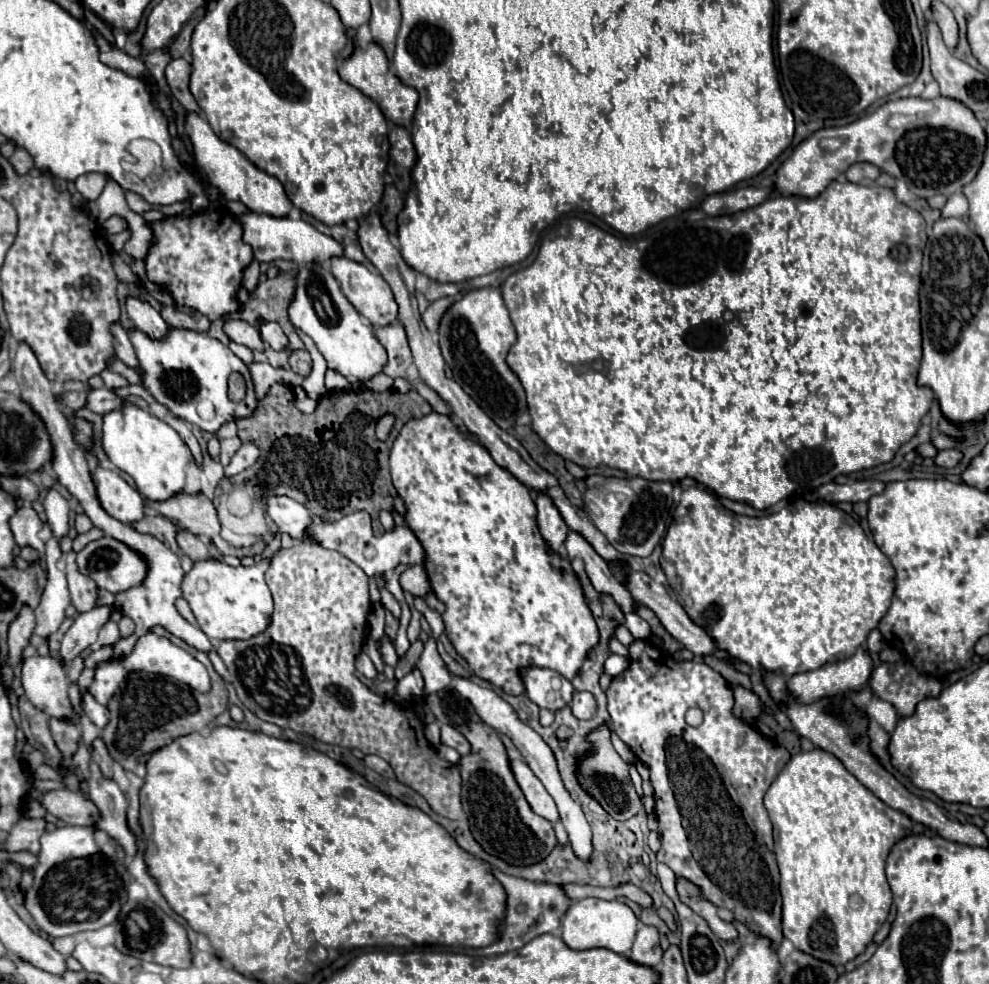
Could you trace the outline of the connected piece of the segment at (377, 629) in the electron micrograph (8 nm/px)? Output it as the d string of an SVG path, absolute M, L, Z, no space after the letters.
M373 603L373 611L369 615L369 635L377 641L383 637L383 627L385 627L385 613L381 603Z

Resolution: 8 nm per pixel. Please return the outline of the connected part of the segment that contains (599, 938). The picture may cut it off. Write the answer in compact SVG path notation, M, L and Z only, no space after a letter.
M579 899L579 901L571 903L567 913L563 915L561 927L563 927L561 939L565 941L565 945L569 949L587 951L587 949L601 947L601 949L609 949L609 951L615 951L617 955L627 957L629 951L631 951L631 945L633 945L639 923L637 923L635 913L627 905L623 905L619 901Z

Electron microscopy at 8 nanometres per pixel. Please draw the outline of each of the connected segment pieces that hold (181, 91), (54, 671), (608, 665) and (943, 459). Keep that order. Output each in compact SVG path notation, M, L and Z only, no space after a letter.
M173 59L173 61L169 61L169 65L165 69L165 77L167 77L167 83L169 83L171 95L187 111L199 111L199 105L189 91L189 73L191 73L191 65L185 59Z
M33 655L23 661L23 689L27 699L49 717L73 717L67 697L67 675L59 659Z
M612 654L604 663L604 673L610 676L616 676L622 673L629 666L629 661L625 656Z
M947 449L947 451L939 451L933 461L935 461L935 465L939 465L939 467L955 467L955 465L959 463L959 459L961 459L961 453L959 453L959 451Z

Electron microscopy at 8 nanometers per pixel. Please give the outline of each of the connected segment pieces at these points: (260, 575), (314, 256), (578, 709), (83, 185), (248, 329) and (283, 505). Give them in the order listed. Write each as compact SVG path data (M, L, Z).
M207 559L193 563L193 569L185 573L181 591L189 603L201 631L209 639L249 639L261 633L271 619L273 599L265 583L265 571L271 559L259 559L251 567L231 567L223 561Z
M243 213L237 217L239 225L243 227L243 241L249 243L253 247L253 255L257 261L277 261L277 259L287 259L287 261L295 261L295 263L323 263L335 255L343 255L343 247L319 233L313 225L301 221L301 219L289 219L289 217L273 217L273 215L265 215L265 213Z
M575 693L573 695L573 699L571 699L571 713L577 719L591 719L595 709L597 709L597 703L595 703L591 693Z
M87 173L87 175L81 175L77 181L75 181L75 187L77 191L83 195L85 201L95 201L103 189L105 189L105 177L99 175L99 173Z
M225 319L223 323L223 331L227 333L227 337L239 345L247 345L249 349L263 349L265 343L261 341L259 329L249 325L243 319Z
M269 495L265 511L275 521L279 533L289 533L297 541L303 541L301 535L313 521L305 505L285 495Z

